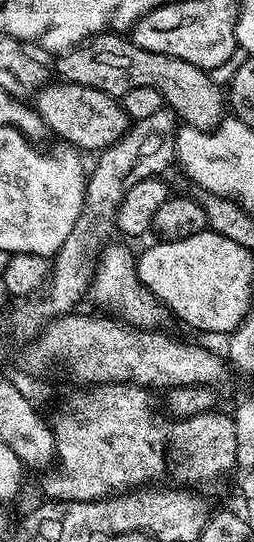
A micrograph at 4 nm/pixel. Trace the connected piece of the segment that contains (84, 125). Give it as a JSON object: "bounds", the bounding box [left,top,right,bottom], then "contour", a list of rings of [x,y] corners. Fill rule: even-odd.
{"bounds":[34,80,130,151],"contour":[[[57,80],[55,84],[48,83],[35,90],[34,108],[37,115],[44,120],[45,126],[51,131],[53,129],[64,140],[61,142],[80,151],[102,151],[113,145],[128,129],[130,119],[117,98],[102,91],[94,91],[94,87],[82,87],[69,81]]]}

